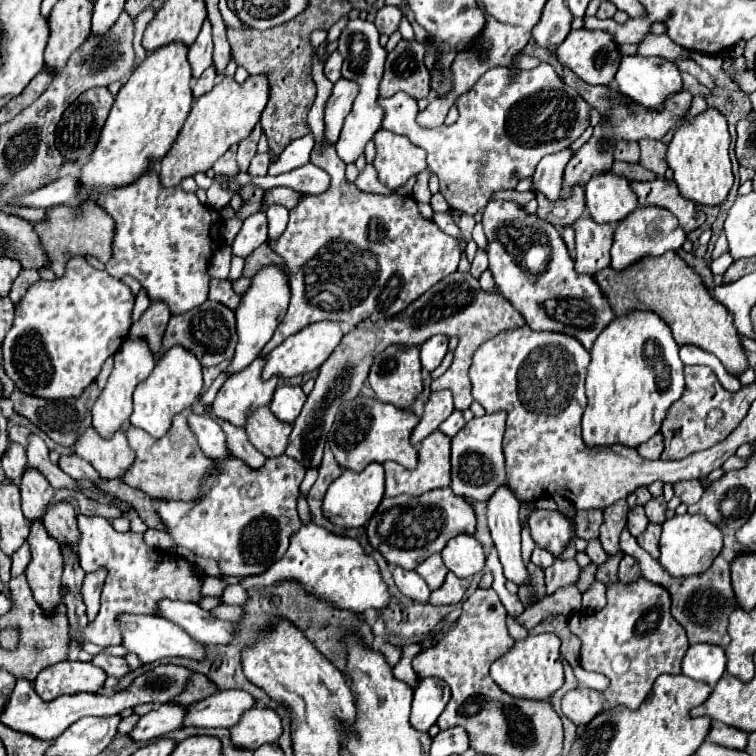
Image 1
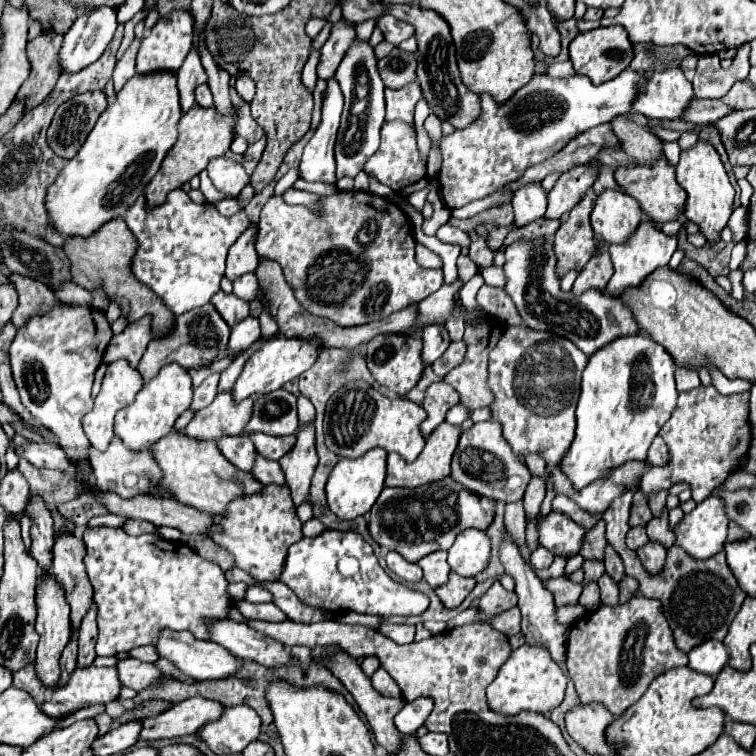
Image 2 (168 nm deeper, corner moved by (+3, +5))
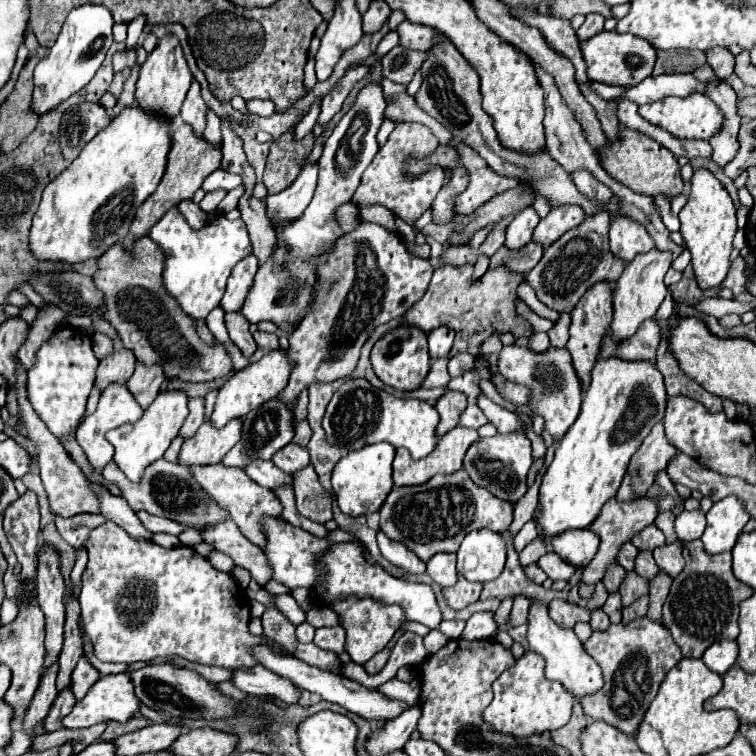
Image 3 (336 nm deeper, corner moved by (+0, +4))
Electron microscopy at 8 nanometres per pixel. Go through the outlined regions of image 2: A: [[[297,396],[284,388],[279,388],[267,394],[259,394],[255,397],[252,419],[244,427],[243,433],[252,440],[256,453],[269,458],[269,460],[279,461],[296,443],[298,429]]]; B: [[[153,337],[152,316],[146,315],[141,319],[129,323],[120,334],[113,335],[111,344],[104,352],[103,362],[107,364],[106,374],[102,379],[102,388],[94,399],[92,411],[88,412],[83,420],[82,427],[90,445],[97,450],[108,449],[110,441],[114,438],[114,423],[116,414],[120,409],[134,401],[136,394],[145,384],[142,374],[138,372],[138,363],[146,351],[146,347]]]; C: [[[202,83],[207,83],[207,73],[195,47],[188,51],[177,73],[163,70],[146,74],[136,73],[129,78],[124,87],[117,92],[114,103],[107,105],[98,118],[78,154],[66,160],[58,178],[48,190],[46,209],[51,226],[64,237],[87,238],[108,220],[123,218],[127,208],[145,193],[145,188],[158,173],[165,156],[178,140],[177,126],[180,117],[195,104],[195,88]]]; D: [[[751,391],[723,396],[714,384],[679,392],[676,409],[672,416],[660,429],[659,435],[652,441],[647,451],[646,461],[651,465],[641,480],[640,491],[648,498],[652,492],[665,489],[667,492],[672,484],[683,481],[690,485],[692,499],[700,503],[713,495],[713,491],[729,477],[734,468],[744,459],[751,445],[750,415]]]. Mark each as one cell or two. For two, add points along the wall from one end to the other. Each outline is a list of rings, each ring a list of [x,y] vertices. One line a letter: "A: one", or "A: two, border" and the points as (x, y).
A: two, border (247, 434), (251, 431), (263, 431), (272, 435), (294, 435)
B: two, border (107, 365), (116, 359), (123, 358), (136, 368)
C: two, border (177, 73), (177, 90), (183, 112)
D: two, border (659, 434), (667, 448), (668, 458), (663, 463), (651, 466)

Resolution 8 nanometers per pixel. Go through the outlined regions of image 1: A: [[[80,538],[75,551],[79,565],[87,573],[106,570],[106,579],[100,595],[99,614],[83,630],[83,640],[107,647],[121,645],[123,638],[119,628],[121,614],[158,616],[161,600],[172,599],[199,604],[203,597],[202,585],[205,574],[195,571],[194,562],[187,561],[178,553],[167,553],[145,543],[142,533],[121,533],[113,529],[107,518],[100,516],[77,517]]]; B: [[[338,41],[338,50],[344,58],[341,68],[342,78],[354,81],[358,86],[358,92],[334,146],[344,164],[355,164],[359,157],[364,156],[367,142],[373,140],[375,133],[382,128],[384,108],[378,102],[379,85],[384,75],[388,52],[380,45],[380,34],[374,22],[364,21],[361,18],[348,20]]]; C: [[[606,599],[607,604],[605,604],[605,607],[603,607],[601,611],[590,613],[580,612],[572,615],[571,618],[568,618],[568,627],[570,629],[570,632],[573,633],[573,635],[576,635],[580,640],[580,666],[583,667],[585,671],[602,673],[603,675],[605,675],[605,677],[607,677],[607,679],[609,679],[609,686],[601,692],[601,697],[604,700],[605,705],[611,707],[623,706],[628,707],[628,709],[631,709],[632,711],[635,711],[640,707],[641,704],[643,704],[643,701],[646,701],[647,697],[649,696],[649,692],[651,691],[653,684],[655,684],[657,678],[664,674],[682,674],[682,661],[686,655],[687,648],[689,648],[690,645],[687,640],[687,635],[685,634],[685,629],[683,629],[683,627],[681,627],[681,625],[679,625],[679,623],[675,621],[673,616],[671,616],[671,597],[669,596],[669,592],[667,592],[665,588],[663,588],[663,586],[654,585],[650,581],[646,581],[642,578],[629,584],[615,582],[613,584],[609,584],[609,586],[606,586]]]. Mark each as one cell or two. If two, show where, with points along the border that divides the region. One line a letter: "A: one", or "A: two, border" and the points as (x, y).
A: one
B: one
C: one

